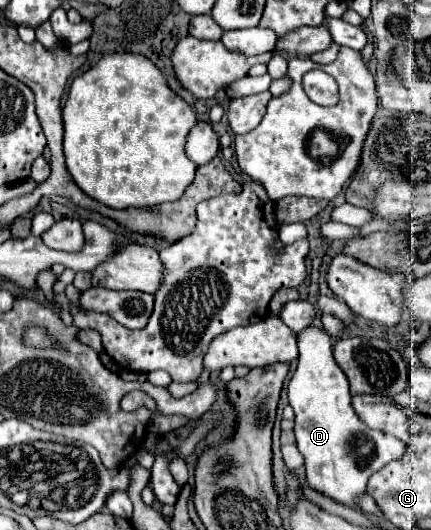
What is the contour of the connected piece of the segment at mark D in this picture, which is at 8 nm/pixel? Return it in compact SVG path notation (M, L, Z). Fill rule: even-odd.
M307 326L307 330L297 334L299 364L289 382L289 404L295 410L295 438L299 452L305 456L307 484L315 492L329 496L331 500L361 510L357 500L365 494L367 480L373 472L391 460L397 460L405 452L405 442L397 436L369 430L351 408L349 382L341 366L333 358L333 340L327 330L317 326ZM367 434L373 442L371 456L359 456L355 436Z

